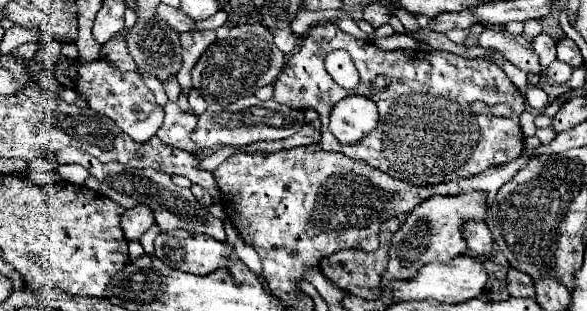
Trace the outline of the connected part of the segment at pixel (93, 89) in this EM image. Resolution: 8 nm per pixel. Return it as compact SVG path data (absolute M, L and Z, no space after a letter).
M101 58L93 62L79 60L75 90L87 98L91 110L111 118L135 142L147 142L149 136L155 136L163 124L165 112L155 102L155 96L143 84L141 76L137 72L119 72L117 68L113 68L109 62Z

